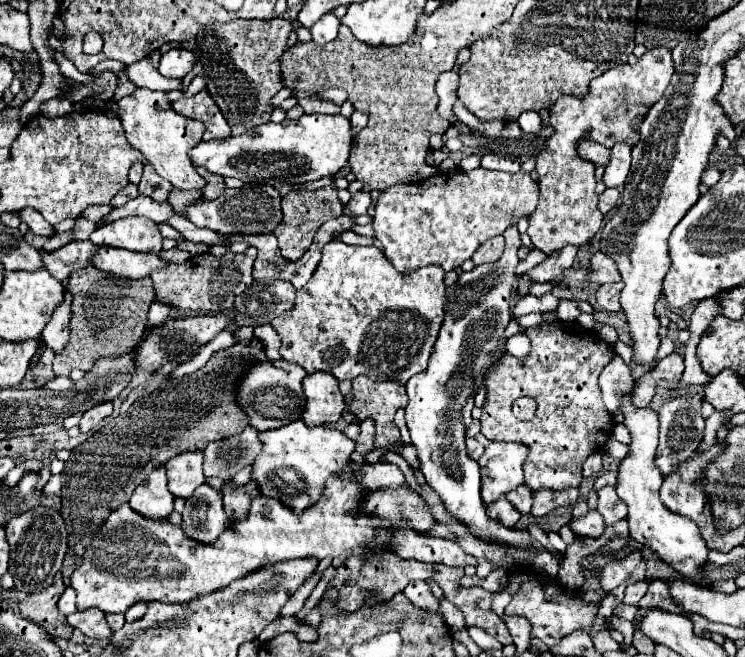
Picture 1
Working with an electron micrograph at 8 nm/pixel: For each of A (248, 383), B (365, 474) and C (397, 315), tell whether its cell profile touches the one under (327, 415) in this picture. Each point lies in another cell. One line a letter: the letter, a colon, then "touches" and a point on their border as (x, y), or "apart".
A: touches (304, 396)
B: apart
C: touches (326, 372)

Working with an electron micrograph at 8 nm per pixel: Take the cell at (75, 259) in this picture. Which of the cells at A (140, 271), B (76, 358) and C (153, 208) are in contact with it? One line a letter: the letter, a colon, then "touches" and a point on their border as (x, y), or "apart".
A: touches (90, 255)
B: touches (75, 270)
C: apart

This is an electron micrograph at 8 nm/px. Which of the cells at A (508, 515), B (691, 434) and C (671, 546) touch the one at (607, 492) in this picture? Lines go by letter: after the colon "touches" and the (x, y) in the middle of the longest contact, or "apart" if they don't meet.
A: apart
B: apart
C: touches (621, 501)

